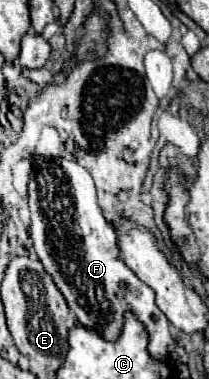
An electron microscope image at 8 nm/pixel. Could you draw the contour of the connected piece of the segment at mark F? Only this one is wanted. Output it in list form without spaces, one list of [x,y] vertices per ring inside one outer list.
[[[38,159],[30,171],[28,203],[32,213],[30,235],[34,251],[66,297],[76,321],[98,329],[102,337],[118,337],[122,313],[130,309],[146,329],[150,329],[150,355],[168,357],[176,347],[170,323],[154,303],[154,291],[120,261],[116,233],[96,203],[96,189],[90,173],[68,159],[58,159],[56,173],[56,159]]]

